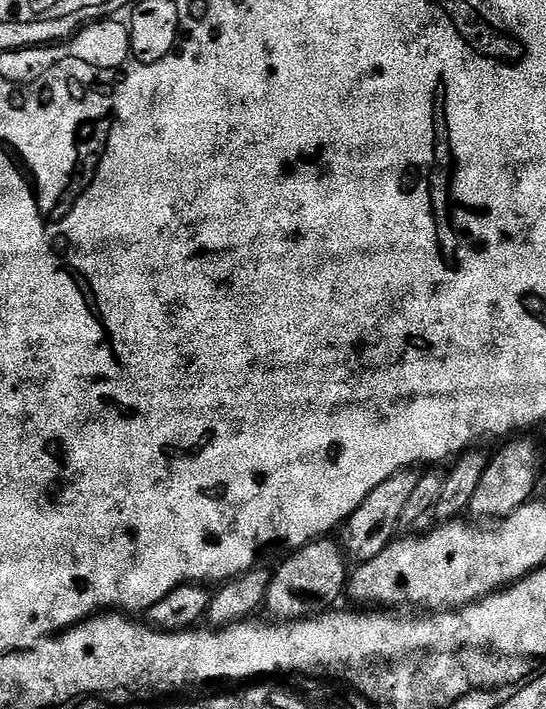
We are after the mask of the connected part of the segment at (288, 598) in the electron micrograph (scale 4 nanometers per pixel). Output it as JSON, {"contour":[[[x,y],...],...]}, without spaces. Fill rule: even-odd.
{"contour":[[[321,538],[295,549],[272,572],[272,581],[266,590],[264,608],[269,617],[280,622],[307,620],[331,609],[339,596],[343,597],[350,575],[350,564],[341,545],[332,538]]]}

